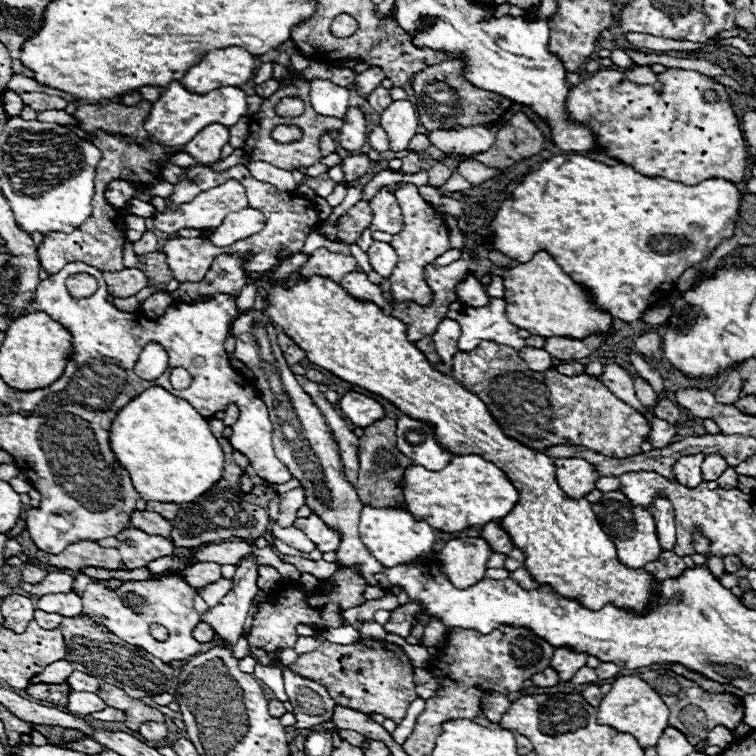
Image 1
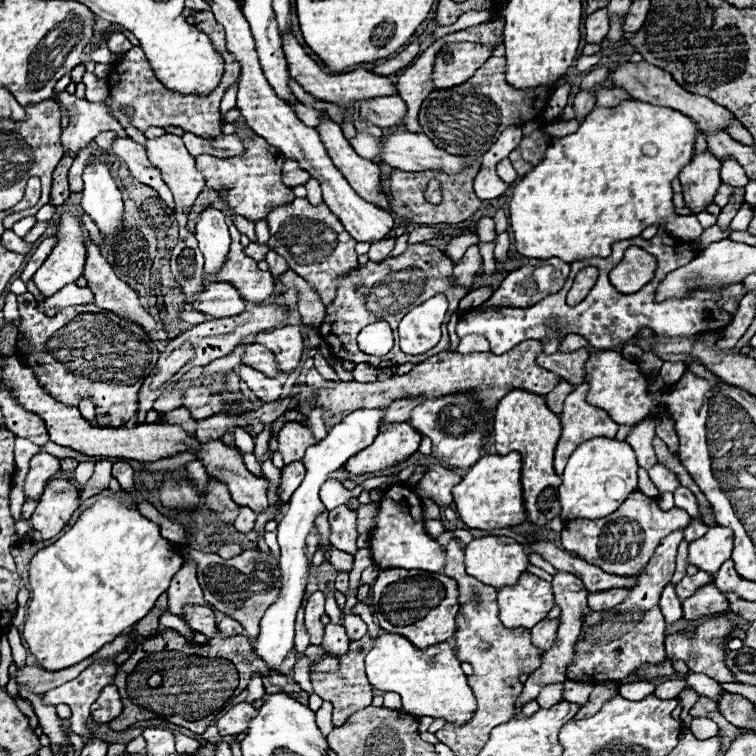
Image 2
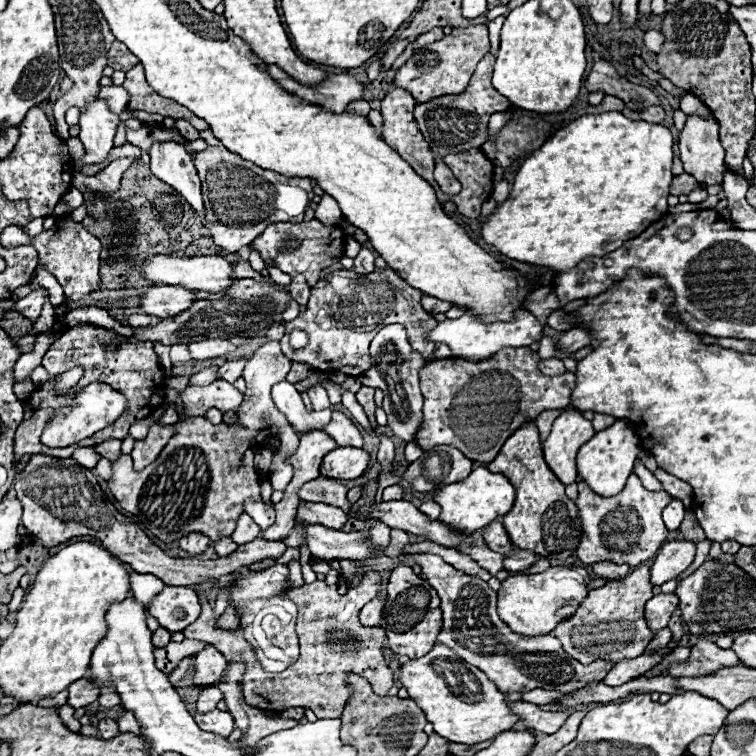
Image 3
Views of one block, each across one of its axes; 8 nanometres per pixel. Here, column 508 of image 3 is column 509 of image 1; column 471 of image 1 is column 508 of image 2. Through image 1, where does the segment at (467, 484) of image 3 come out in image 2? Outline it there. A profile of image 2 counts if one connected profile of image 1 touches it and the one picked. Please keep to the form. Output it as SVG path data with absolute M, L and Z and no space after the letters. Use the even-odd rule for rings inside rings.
M510 452L506 456L492 454L480 458L480 462L468 470L468 474L452 492L460 520L476 530L496 530L522 524L526 520L526 508L520 478L522 478L522 456L518 452Z

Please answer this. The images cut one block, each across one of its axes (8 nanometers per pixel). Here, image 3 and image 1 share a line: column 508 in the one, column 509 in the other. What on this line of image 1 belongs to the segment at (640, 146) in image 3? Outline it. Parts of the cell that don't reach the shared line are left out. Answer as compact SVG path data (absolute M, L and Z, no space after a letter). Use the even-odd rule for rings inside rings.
M568 154L558 168L552 164L552 158L548 158L536 172L524 176L524 180L516 184L514 194L500 202L488 226L488 234L496 250L518 262L528 262L536 252L546 250L572 280L584 284L594 294L602 310L624 322L634 322L658 302L658 296L672 290L686 268L702 262L722 238L732 236L738 206L740 192L736 184L722 178L686 186L662 176L642 176L626 164L606 166L586 156Z

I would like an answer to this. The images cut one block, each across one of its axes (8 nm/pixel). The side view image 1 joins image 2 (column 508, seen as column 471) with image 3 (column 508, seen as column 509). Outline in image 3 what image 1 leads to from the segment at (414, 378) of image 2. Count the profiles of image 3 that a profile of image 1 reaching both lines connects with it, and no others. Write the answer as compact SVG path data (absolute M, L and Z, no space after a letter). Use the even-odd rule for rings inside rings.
M520 346L498 350L490 358L480 362L472 362L466 358L444 358L426 362L420 370L420 389L424 398L423 420L414 441L424 450L434 446L454 446L464 452L470 460L478 460L482 464L490 464L500 452L506 438L520 428L524 422L534 420L542 410L562 410L570 404L572 388L576 386L576 376L572 372L564 372L560 376L544 376L538 370L538 352Z

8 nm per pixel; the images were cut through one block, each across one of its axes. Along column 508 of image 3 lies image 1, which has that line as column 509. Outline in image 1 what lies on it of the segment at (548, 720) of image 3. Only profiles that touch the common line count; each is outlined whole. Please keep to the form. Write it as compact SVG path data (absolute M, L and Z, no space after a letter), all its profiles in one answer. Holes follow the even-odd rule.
M486 692L484 698L482 698L482 710L484 710L484 716L492 722L492 724L500 724L500 718L508 712L508 698L500 692Z

